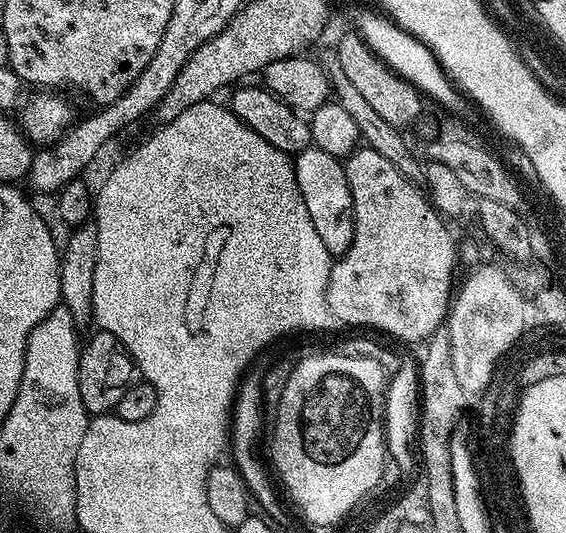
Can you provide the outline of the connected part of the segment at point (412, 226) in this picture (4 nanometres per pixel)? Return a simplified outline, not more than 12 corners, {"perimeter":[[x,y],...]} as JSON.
{"perimeter":[[363,145],[331,316],[415,343],[444,326],[457,243]]}

